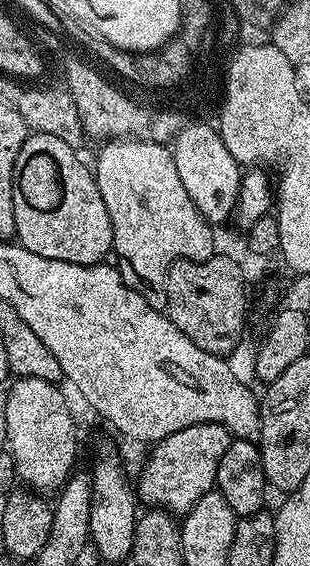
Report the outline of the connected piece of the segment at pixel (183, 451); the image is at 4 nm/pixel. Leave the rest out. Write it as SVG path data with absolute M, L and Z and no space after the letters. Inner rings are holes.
M200 423L192 427L184 427L184 431L176 431L153 446L150 458L142 465L142 474L136 477L136 493L141 504L146 507L161 507L167 513L185 515L197 501L215 488L216 467L220 467L220 459L224 451L228 451L231 443L230 433L222 425L216 423Z

